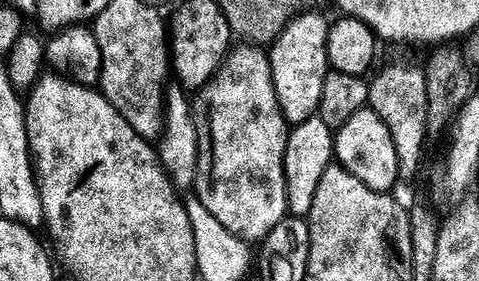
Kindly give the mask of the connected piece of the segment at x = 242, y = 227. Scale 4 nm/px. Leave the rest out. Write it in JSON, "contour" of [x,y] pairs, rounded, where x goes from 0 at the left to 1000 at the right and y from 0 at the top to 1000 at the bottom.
{"contour":[[[509,157],[480,171],[453,256],[399,359],[411,456],[409,676],[424,730],[482,836],[543,865],[603,751],[595,541],[608,448],[574,338],[559,185],[543,157]]]}

